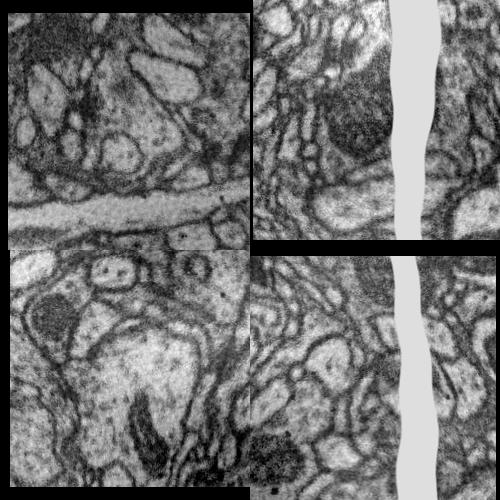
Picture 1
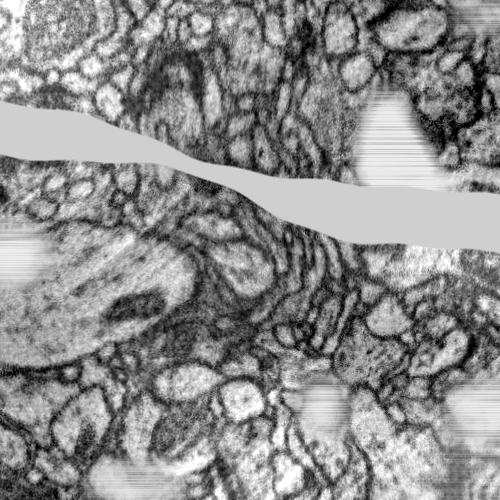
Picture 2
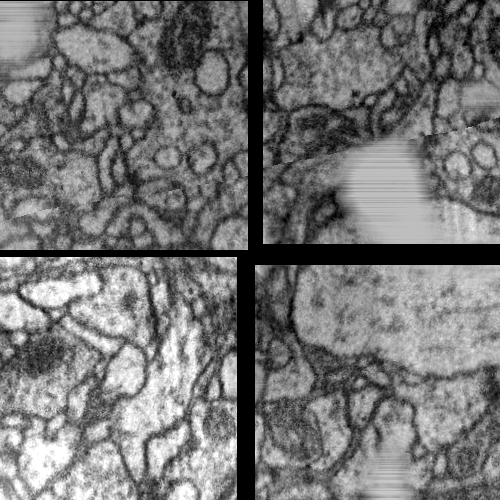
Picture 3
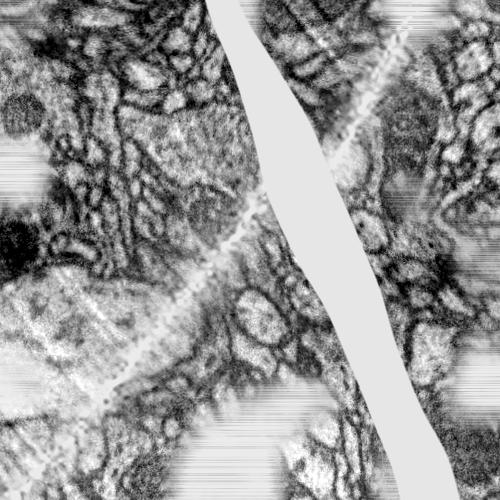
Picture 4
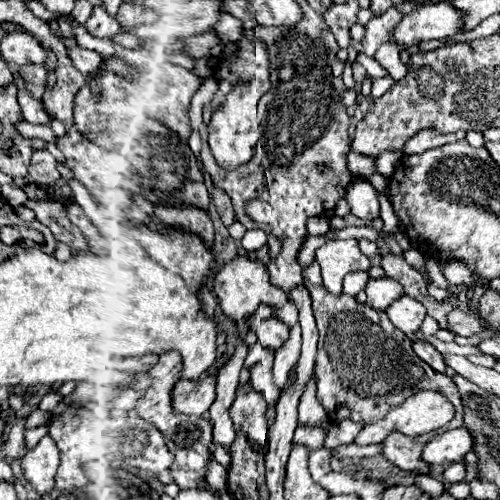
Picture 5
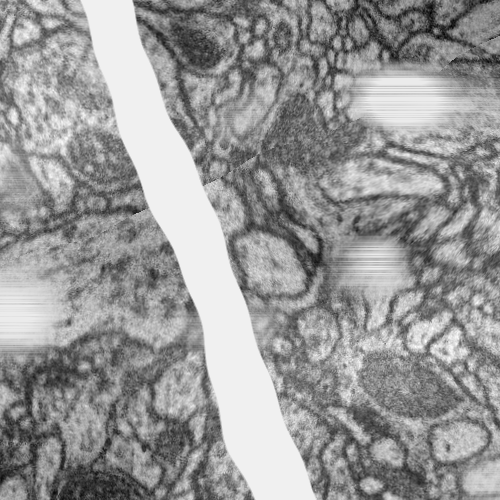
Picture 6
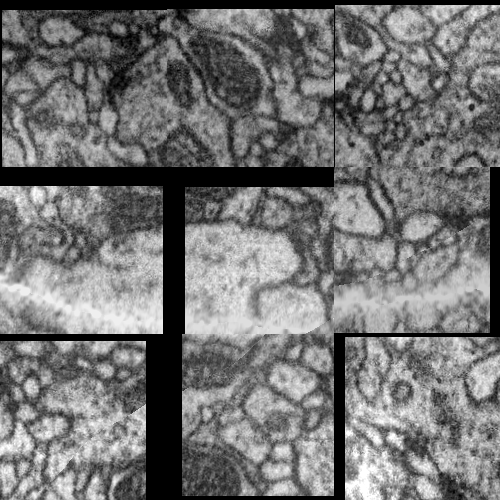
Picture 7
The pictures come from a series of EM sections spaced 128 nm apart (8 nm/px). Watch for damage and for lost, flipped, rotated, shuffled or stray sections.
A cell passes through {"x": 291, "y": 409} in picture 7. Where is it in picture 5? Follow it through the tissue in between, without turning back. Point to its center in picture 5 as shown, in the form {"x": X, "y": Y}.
{"x": 190, "y": 442}

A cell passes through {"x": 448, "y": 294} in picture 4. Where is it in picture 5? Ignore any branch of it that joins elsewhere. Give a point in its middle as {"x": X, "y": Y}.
{"x": 370, "y": 249}

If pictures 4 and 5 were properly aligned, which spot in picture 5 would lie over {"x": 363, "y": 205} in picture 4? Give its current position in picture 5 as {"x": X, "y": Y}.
{"x": 253, "y": 185}

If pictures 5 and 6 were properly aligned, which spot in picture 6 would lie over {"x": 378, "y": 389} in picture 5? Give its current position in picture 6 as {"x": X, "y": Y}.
{"x": 413, "y": 410}

